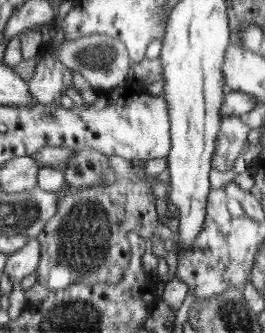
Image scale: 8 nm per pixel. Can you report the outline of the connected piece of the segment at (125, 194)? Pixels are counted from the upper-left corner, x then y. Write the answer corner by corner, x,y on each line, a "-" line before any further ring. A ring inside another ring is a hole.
119,180
112,185
99,186
70,186
67,195
58,202
58,213
51,218
49,224
37,240
41,242
40,262
35,271
37,282
50,290
65,290
73,284
95,284
109,282
119,284
121,278
126,277
131,263
131,247
127,238
129,231
136,231
147,243
153,235
161,238
173,237
173,231
168,224
159,220
155,212
156,196
148,182
134,182
133,180

